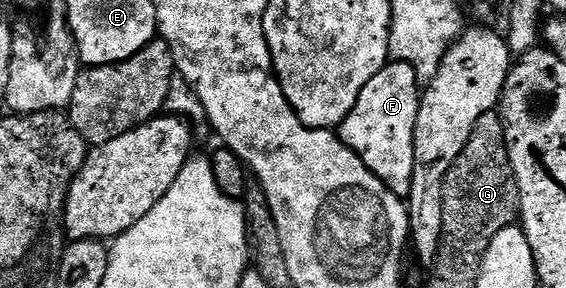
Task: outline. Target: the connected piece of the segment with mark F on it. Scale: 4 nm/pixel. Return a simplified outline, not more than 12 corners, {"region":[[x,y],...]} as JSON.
{"region":[[392,60],[343,120],[343,142],[411,195],[421,81]]}

